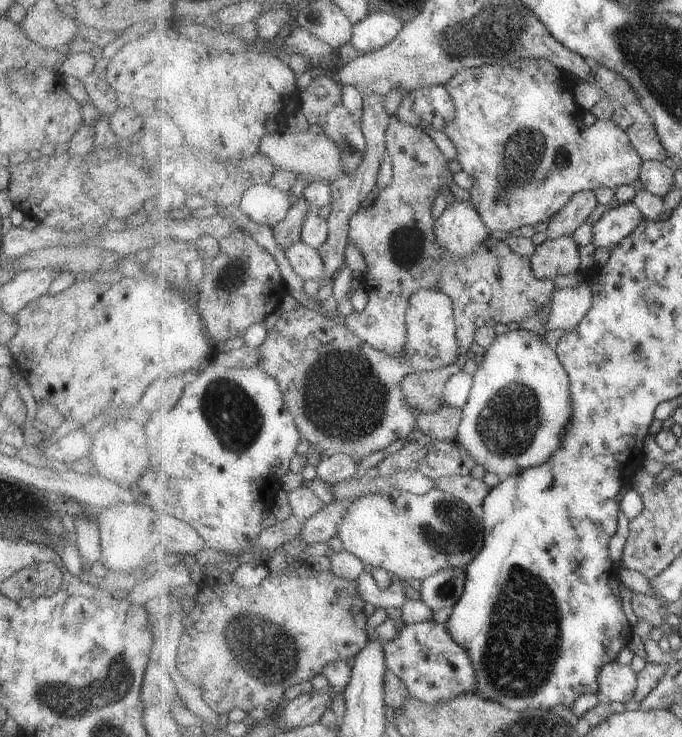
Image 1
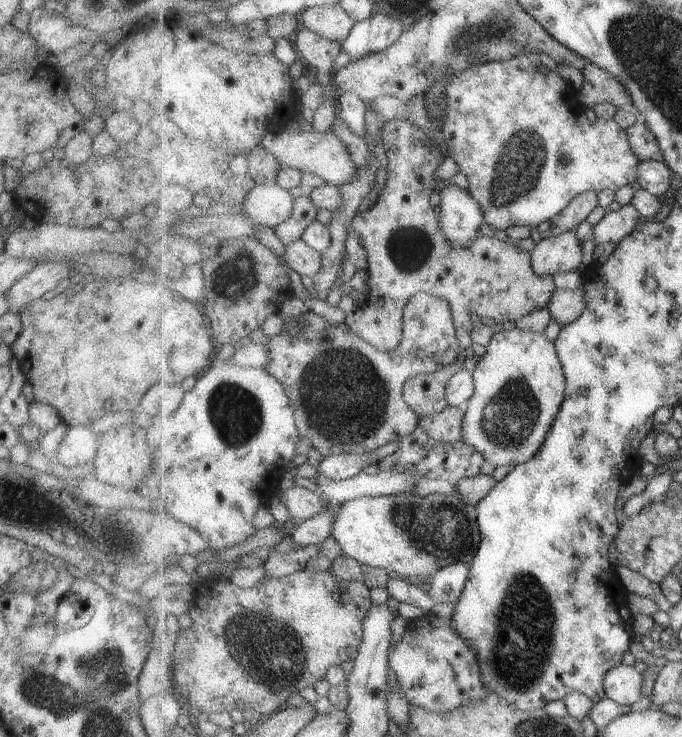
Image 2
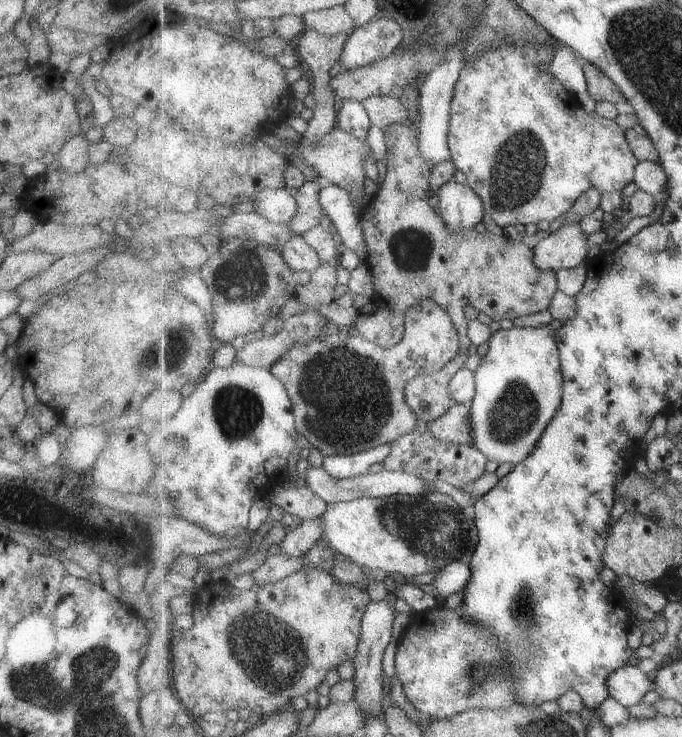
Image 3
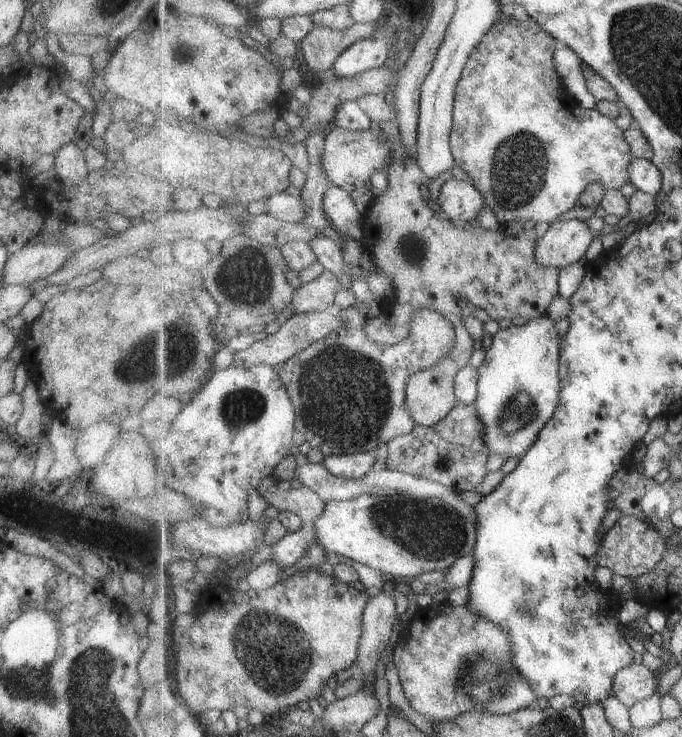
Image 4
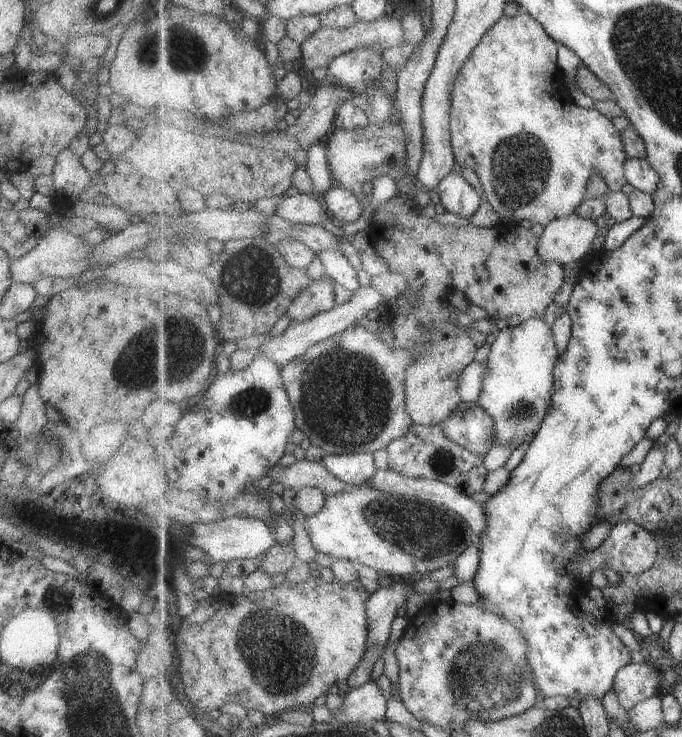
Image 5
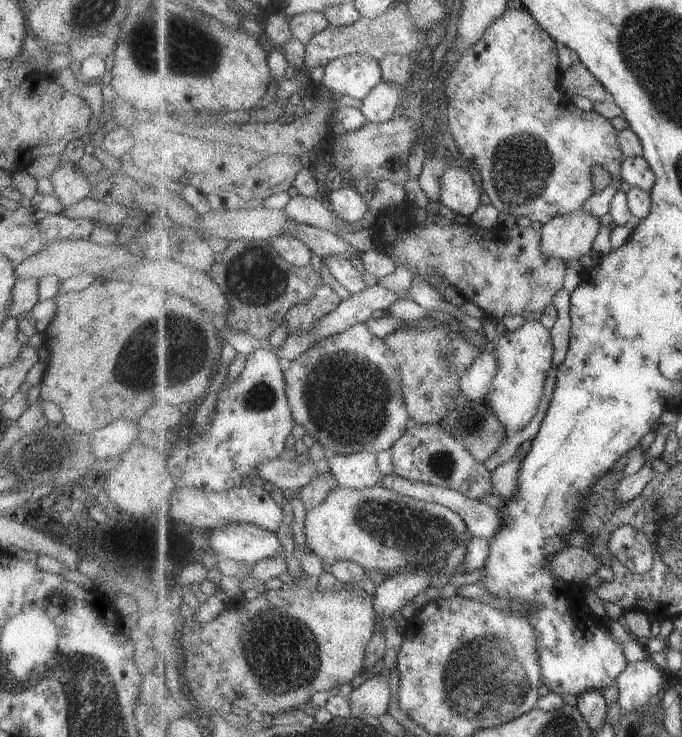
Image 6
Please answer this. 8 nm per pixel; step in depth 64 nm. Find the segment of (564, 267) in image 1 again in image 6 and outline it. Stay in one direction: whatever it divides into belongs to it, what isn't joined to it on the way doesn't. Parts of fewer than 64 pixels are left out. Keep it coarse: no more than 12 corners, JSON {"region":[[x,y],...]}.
{"region":[[575,211],[542,227],[541,250],[551,258],[591,252],[599,218]]}

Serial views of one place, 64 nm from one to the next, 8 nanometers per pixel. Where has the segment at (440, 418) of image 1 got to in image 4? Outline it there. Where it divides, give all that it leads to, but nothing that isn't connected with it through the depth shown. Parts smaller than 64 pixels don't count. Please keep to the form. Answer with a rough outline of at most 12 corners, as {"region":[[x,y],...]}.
{"region":[[474,403],[459,404],[434,427],[449,442],[489,454]]}

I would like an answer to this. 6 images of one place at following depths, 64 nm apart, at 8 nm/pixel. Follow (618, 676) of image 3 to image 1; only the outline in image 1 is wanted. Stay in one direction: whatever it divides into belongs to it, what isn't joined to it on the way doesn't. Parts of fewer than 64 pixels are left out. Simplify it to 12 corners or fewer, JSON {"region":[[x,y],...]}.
{"region":[[615,661],[601,670],[602,699],[625,704],[637,696],[639,674]]}

